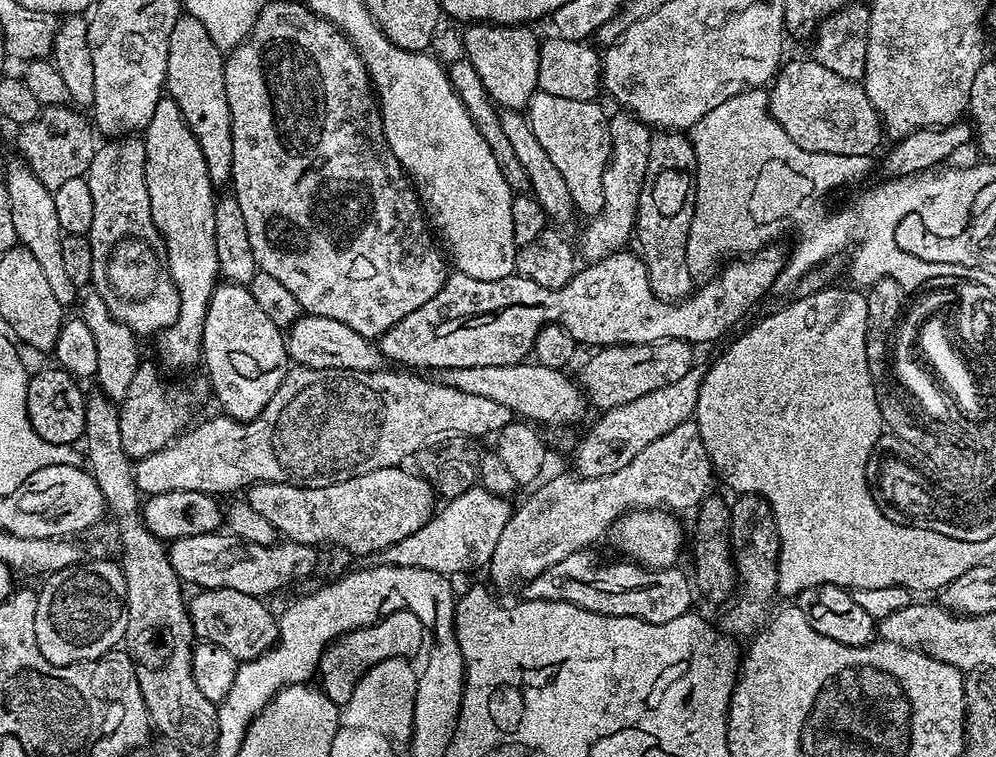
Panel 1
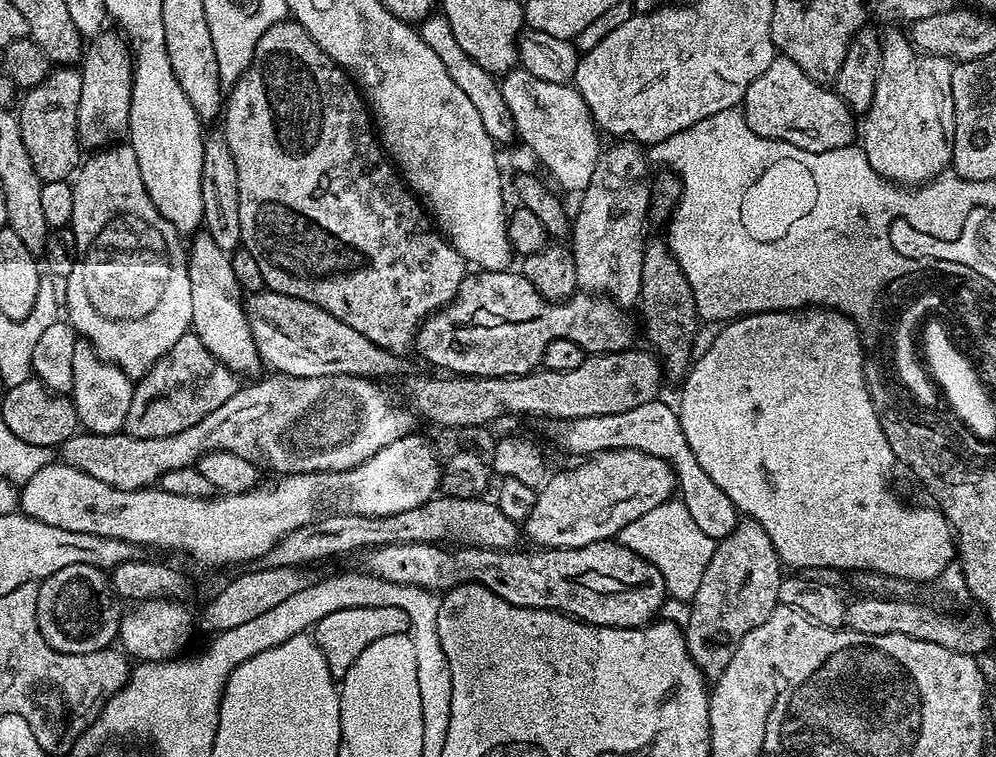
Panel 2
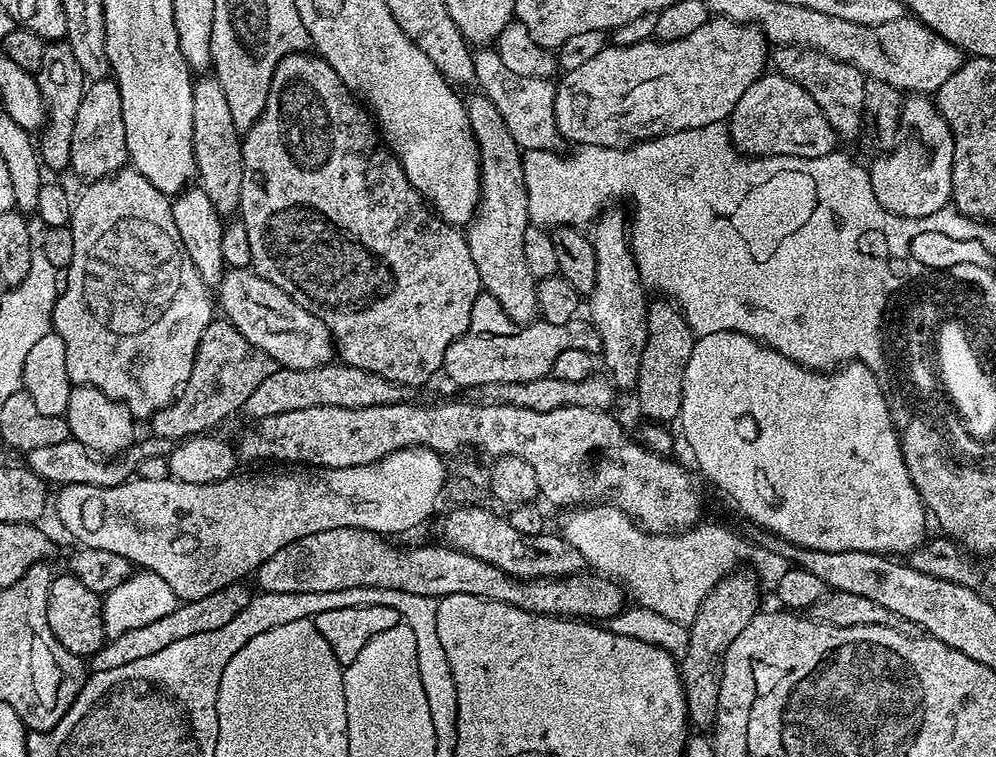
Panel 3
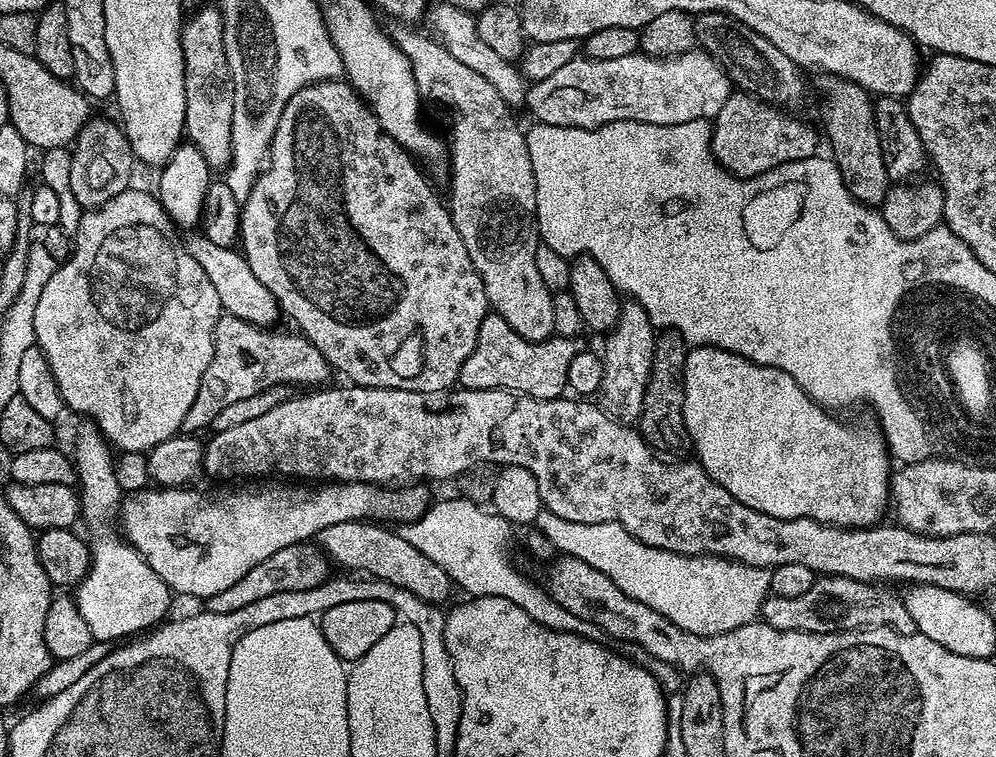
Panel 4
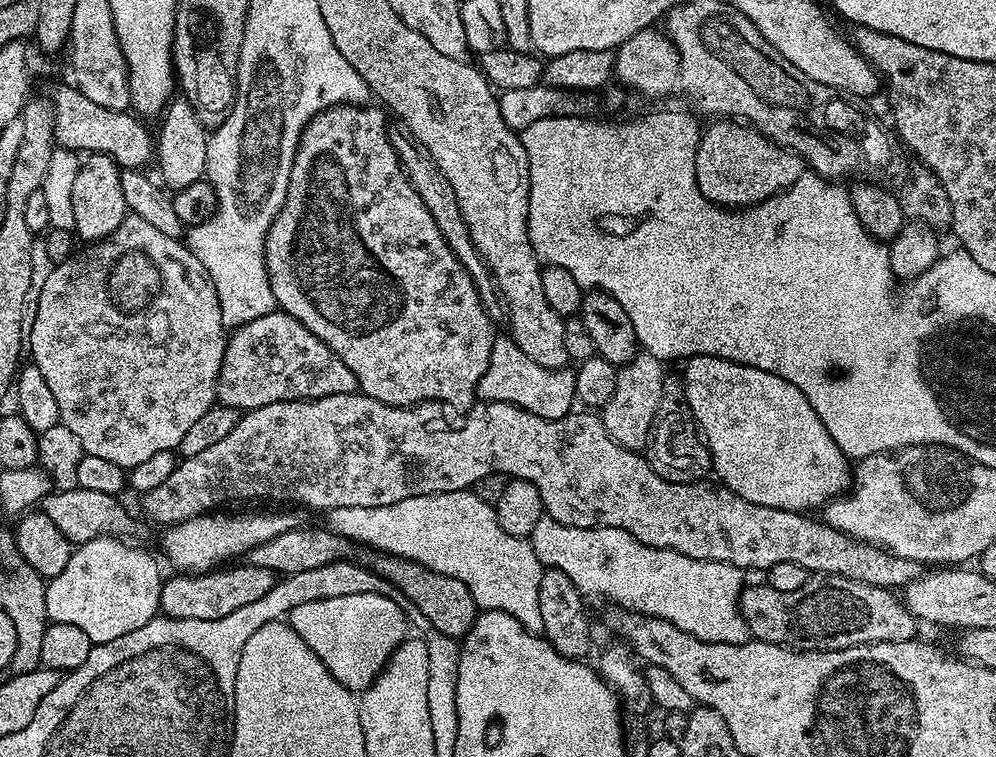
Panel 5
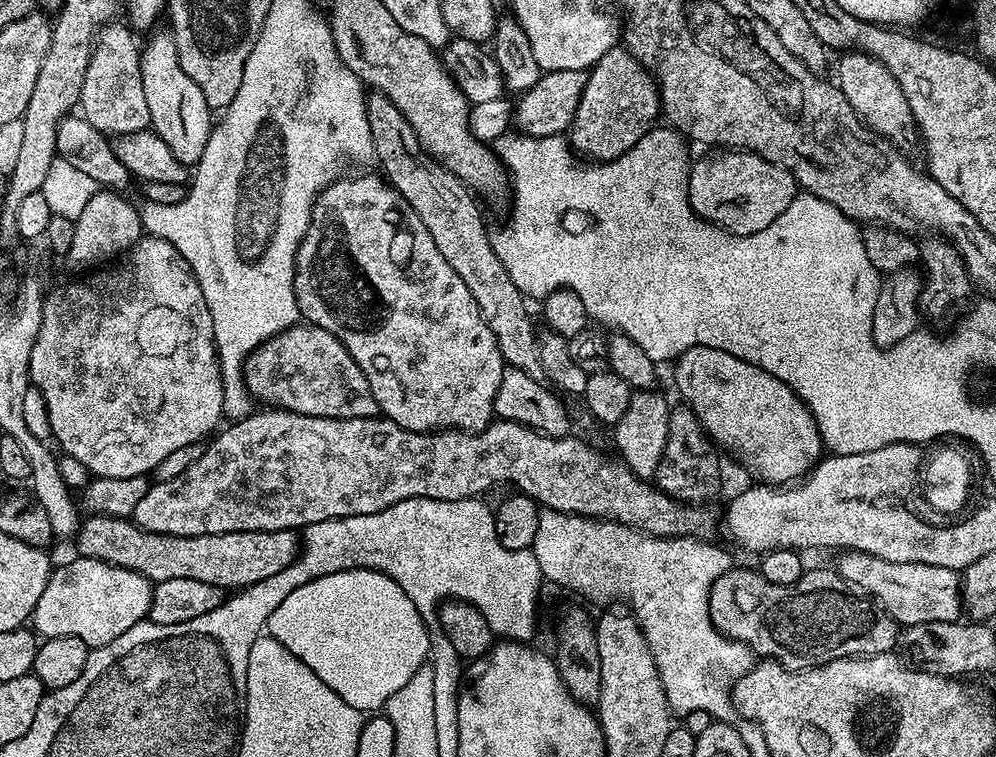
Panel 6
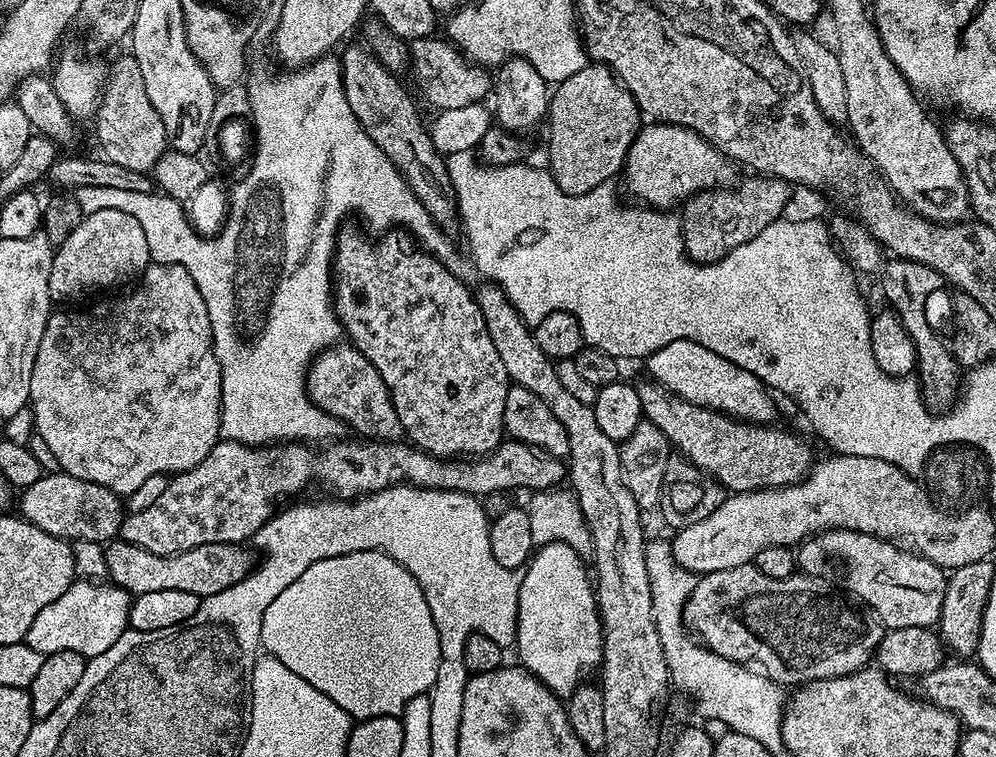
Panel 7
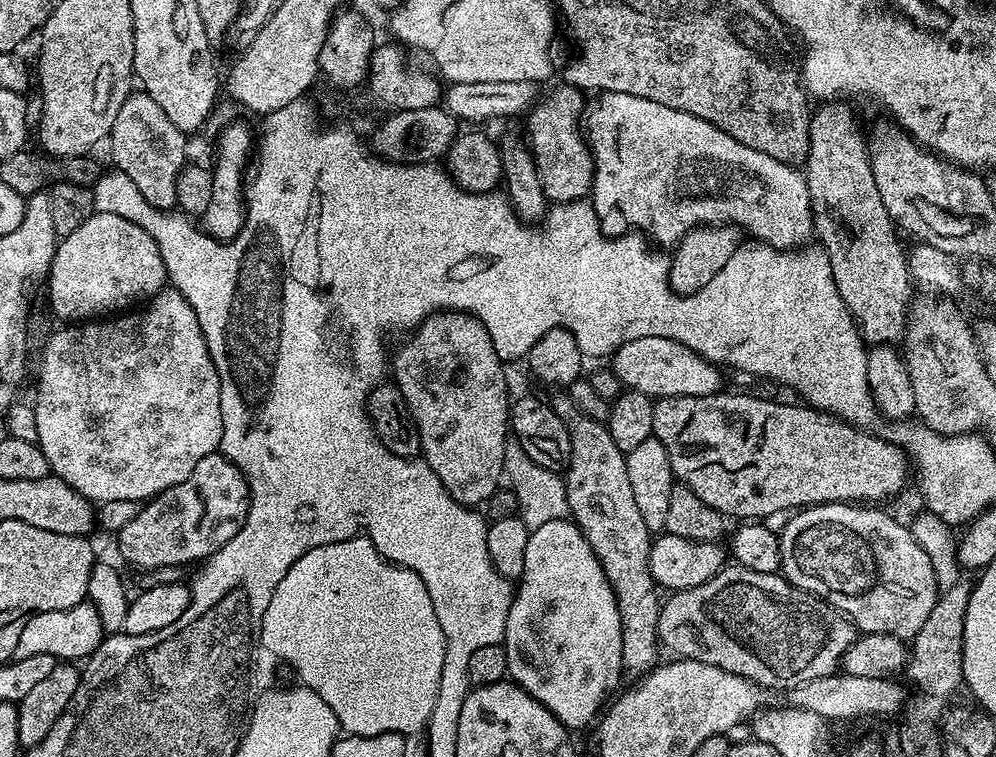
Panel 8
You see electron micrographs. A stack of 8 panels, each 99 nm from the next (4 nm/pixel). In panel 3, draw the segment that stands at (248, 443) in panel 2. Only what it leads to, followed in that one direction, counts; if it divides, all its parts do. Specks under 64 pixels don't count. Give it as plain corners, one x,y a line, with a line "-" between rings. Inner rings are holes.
69,438
66,442
57,442
54,446
41,446
39,450
30,450
26,454
26,466
52,486
85,484
86,486
116,487
120,483
131,480
137,471
137,465
144,459
168,456
169,441
159,438
147,439
133,443
127,452
117,455
115,458
105,458
90,451
86,446
82,446
82,442

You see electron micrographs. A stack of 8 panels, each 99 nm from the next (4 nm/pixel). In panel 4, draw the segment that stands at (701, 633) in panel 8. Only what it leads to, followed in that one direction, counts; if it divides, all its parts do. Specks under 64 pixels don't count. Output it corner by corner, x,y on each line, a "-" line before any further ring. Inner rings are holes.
821,575
814,582
814,586
810,586
810,590
806,590
806,594
802,594
799,598
782,598
781,596
769,595
764,602
762,609
763,623
774,626
778,631
794,630
795,632
855,632
862,628
889,628
898,634
914,634
917,632
914,619
911,618
907,610
902,607
902,600
899,595
897,597
892,592
887,592
887,587
876,586
872,592
872,605
868,608
868,588
869,585
863,580
851,580
845,576
826,576

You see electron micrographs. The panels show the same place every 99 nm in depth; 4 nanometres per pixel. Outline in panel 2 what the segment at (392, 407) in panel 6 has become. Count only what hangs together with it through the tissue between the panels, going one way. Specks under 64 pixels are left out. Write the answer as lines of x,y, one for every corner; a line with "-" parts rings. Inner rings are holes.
291,18
279,20
277,24
270,26
270,30
266,30
266,34
262,34
254,50
252,65
240,75
239,82
231,85
226,96
226,107
222,112
223,120
222,131
226,146
230,146
230,154
234,154
234,166
238,166
238,218
242,222
242,248
243,251
254,254
254,262
258,262
258,270
264,279
264,288
305,300
334,314
334,318
346,322
346,326
354,326
358,334
362,334
379,348
385,348
387,352
407,353
407,348
413,347
416,329
422,321
433,312
440,311
458,294
466,275
466,262
462,254
458,254
458,250
454,250
434,227
429,213
386,155
366,101
347,71
321,50
318,42
310,38
302,25

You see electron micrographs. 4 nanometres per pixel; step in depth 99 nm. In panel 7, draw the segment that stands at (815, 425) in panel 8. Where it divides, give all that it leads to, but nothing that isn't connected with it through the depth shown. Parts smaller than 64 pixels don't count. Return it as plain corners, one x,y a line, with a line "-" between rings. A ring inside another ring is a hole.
651,378
639,381
636,393
642,402
644,419
666,434
669,445
679,455
715,478
729,493
756,492
759,488
784,488
787,484
796,484
808,475
814,464
811,446
784,428
749,424
724,412
686,402

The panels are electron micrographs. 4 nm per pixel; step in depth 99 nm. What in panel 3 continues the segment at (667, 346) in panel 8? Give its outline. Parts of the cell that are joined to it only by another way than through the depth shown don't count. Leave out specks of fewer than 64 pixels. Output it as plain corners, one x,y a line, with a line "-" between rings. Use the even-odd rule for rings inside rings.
715,332
714,334
706,334
705,336
697,339
694,350
690,354
690,362
686,362
686,378
682,386
682,406
680,407
680,415
678,417
678,424
684,427
684,440
688,443
688,448
692,451
692,456
696,459
698,467
704,471
703,479
713,484
716,488
721,488
750,519
753,520
752,524
764,528
768,532
773,532
780,535
782,539
786,539
791,544
795,544
797,548
809,548
810,550
818,551
866,551
877,552
883,554
898,554
894,552
904,552
904,554
911,554
914,549
919,548
921,544
925,543
926,535
924,536
924,516
926,517
926,509
924,501
920,498
920,491
912,484
910,474
906,470
906,462
904,455
900,449
900,437
898,429
894,423
893,409
888,409
888,400
886,397
885,389
878,386
878,378
875,371
869,365
859,362
845,362
835,370
813,370
804,367
803,364
796,364
795,361
783,355
781,352
776,352
775,349
769,348
767,344
756,340
753,336
747,336
742,332

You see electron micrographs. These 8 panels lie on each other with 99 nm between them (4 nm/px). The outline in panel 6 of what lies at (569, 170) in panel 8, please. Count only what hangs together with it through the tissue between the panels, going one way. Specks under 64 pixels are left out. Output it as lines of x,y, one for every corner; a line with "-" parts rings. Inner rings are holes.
617,46
602,54
602,58
588,72
588,81
581,90
581,100
570,127
570,143
581,157
588,156
584,158
589,161
616,160
634,147
661,116
656,77
643,68
627,48

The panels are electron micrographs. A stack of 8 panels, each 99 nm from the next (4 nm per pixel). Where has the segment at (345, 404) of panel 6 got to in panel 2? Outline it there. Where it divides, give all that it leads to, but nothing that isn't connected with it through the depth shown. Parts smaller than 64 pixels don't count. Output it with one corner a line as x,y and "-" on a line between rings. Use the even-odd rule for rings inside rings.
195,332
182,334
182,338
156,365
135,381
130,410
126,414
123,431
134,438
166,438
194,426
208,417
217,415
223,404
236,396
241,377
232,372
197,338

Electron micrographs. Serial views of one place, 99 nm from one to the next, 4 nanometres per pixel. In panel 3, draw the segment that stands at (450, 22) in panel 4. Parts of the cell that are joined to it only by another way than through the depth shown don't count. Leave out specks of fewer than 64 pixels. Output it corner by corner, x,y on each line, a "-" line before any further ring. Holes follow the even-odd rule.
492,46
477,47
472,61
476,67
475,83
480,84
479,91
498,106
516,144
555,149
556,139
561,138
562,131
556,124
554,112
556,89
553,81
543,76
527,76
518,74
518,70
510,70
510,66
502,62
502,58

